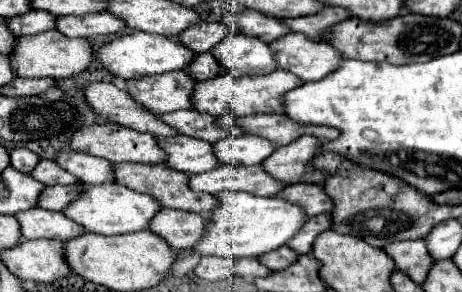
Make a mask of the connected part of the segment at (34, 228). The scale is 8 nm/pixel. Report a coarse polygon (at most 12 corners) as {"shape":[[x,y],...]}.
{"shape":[[16,213],[22,239],[68,241],[82,235],[62,213]]}

